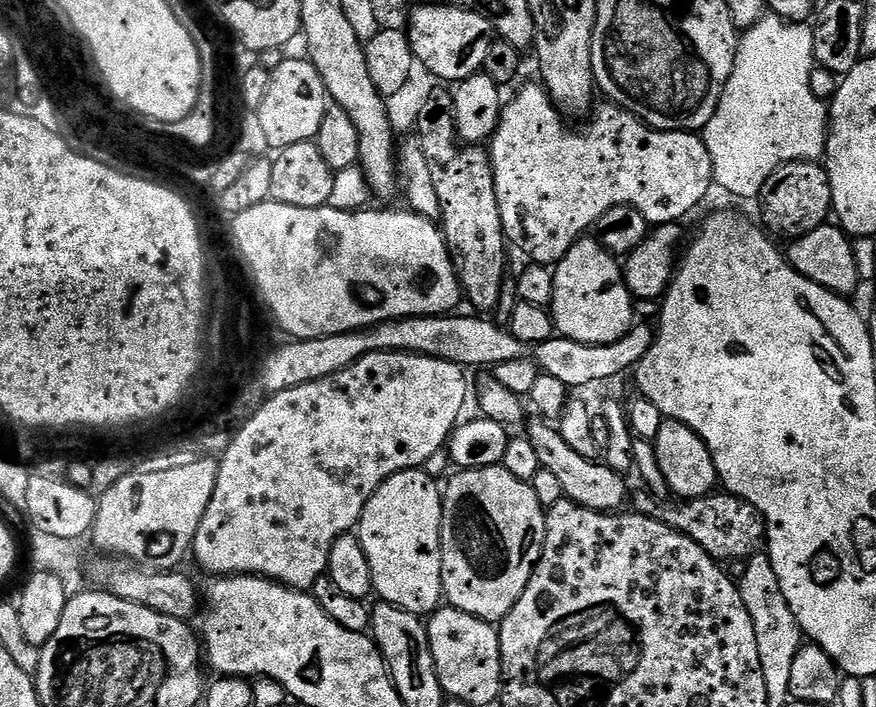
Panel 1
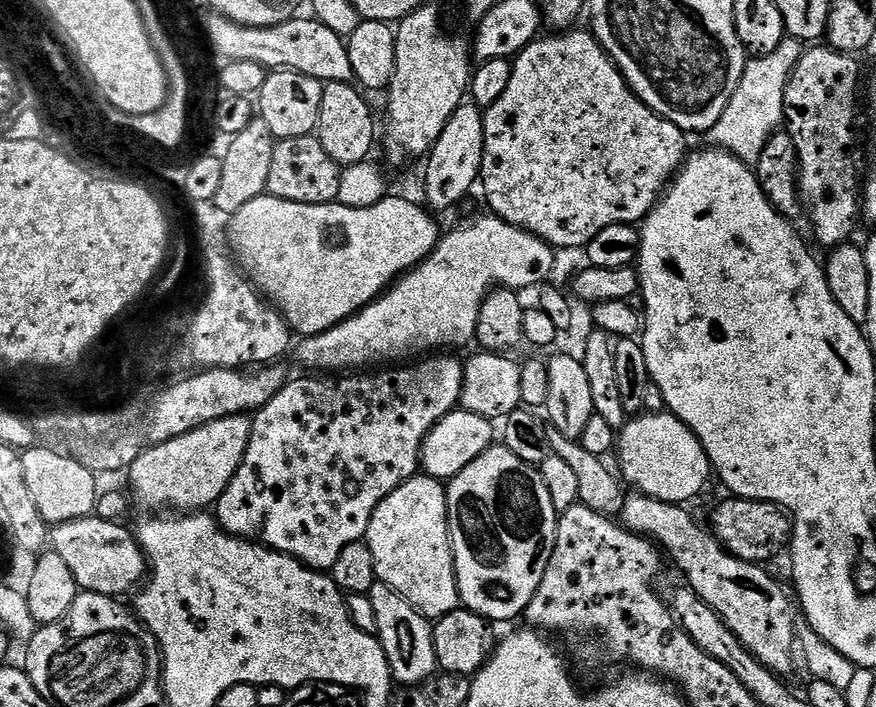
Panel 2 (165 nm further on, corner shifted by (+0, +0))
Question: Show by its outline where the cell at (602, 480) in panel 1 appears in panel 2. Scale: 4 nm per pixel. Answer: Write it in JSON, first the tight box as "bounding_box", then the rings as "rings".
{"bounding_box":[624,495,798,678],"rings":[[[625,495],[624,527],[651,538],[688,575],[687,587],[697,593],[721,617],[745,647],[772,673],[788,678],[792,672],[792,651],[798,648],[798,621],[792,617],[794,600],[767,572],[768,568],[740,561],[720,544],[707,527],[696,524],[687,507],[667,504],[658,498]]]}

